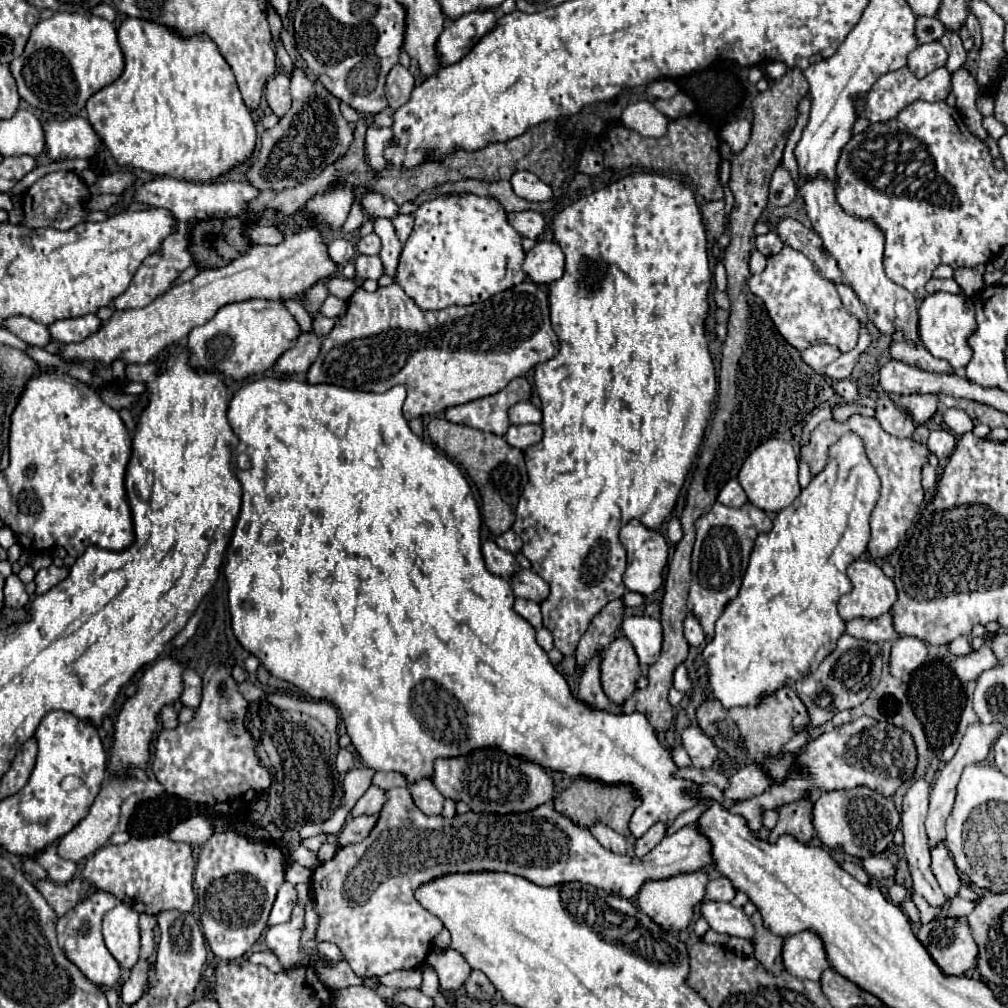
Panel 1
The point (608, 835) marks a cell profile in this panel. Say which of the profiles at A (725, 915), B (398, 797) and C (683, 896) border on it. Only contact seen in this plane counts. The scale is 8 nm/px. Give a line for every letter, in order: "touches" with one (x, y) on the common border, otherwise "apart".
A: apart
B: touches (603, 845)
C: apart

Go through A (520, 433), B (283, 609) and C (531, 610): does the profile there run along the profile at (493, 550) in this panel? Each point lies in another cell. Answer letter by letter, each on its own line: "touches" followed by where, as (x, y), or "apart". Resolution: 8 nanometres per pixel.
A: apart
B: touches (485, 564)
C: apart

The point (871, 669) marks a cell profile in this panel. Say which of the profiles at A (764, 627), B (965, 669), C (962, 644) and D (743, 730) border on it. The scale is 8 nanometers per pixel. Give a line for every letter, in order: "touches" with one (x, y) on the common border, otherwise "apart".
A: touches (822, 661)
B: apart
C: apart
D: touches (805, 709)

